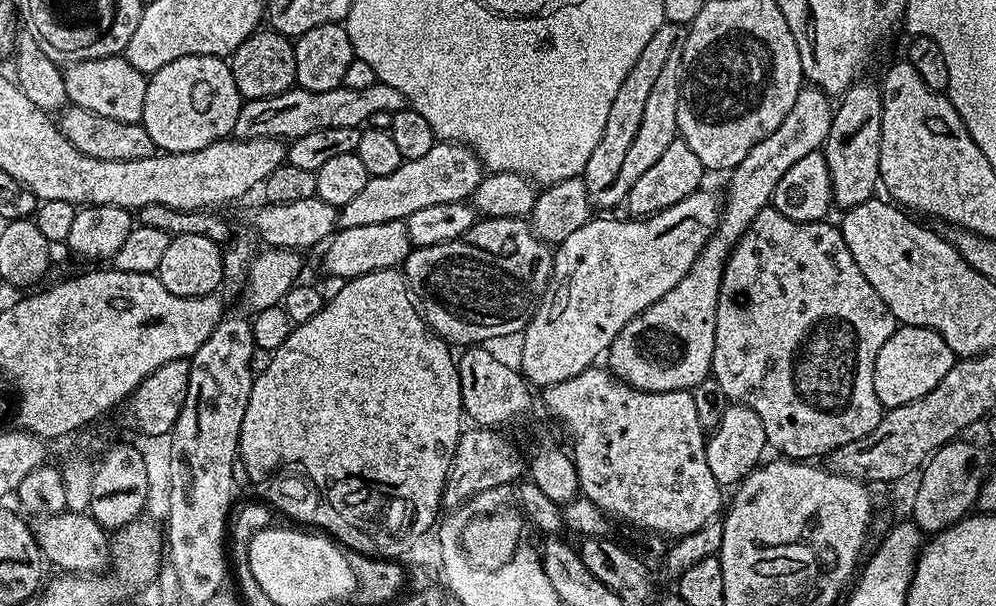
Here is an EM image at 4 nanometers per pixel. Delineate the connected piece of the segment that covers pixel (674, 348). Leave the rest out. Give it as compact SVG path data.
M811 86L801 88L798 102L794 102L794 110L786 114L786 122L782 122L782 126L778 126L774 134L762 138L762 142L758 142L758 146L754 146L754 150L750 150L750 154L746 154L746 158L742 158L742 162L738 162L738 166L731 169L729 176L732 177L728 180L728 193L723 193L722 196L720 221L713 228L712 236L698 254L694 266L678 282L678 286L674 286L674 290L670 290L661 300L654 302L646 310L642 310L642 314L630 318L630 322L622 326L618 338L614 338L614 342L609 346L606 353L606 367L615 379L629 384L631 388L647 392L669 392L670 390L682 392L695 388L698 382L708 377L712 371L712 355L714 354L718 290L728 256L736 248L736 244L742 238L750 222L763 208L771 205L774 186L778 186L782 174L786 174L786 170L790 170L794 162L806 158L806 154L823 149L824 140L830 134L833 111L833 101L821 88Z

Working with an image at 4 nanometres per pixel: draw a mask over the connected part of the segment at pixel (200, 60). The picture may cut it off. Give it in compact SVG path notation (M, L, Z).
M187 56L148 76L142 123L160 152L197 152L232 136L241 103L242 97L227 59Z

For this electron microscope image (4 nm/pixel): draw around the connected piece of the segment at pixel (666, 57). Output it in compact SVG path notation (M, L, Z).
M665 22L658 30L658 34L654 34L654 38L650 38L650 42L646 42L646 50L642 50L638 62L634 62L634 70L630 70L630 74L626 74L626 82L622 82L622 90L618 90L618 98L614 98L614 106L610 106L610 118L606 118L606 130L602 130L602 142L598 142L598 146L594 146L594 154L590 154L590 162L586 162L582 173L582 179L588 191L589 202L593 209L612 208L615 204L617 206L623 205L624 199L630 194L630 186L634 186L634 182L638 182L638 178L642 178L642 174L646 174L646 170L650 170L650 166L654 166L654 162L658 162L658 158L666 150L666 146L670 146L670 142L677 139L676 107L680 97L680 63L682 62L682 50L687 37L688 30L685 25Z

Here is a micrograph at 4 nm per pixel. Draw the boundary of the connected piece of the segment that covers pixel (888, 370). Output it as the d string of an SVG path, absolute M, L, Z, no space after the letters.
M909 324L897 327L896 333L878 350L878 358L874 362L874 394L878 394L878 402L885 409L897 408L906 402L914 402L922 398L922 394L930 394L958 357L952 353L950 346L934 330L919 328Z

